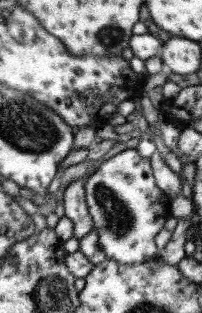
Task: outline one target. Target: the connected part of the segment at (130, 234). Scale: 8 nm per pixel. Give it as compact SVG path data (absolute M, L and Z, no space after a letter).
M134 149L106 156L86 179L84 193L98 246L106 259L122 265L136 265L156 258L154 237L170 213L167 196L154 184L149 159L140 157Z

